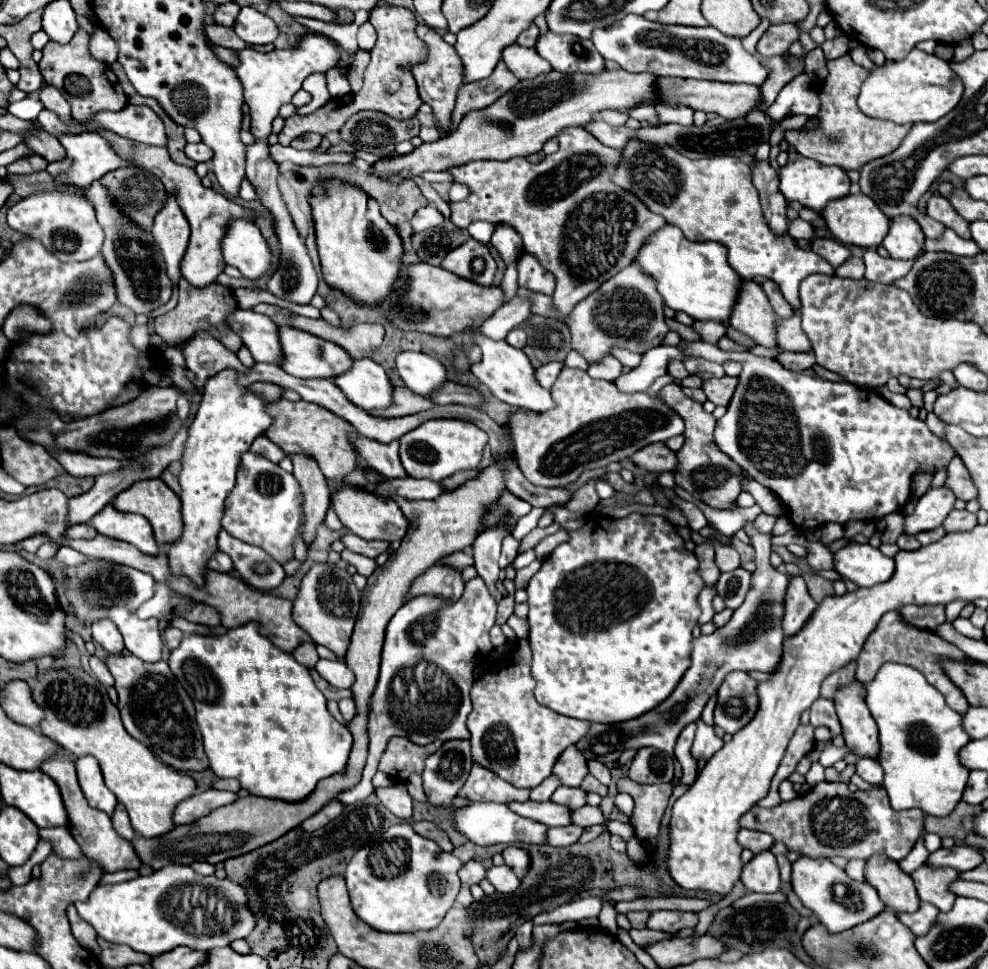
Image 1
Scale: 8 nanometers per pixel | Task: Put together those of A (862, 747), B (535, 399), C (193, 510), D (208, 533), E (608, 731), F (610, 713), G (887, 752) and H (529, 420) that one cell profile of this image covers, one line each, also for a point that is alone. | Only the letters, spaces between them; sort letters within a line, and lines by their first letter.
A
B
C D
E
F
G
H

